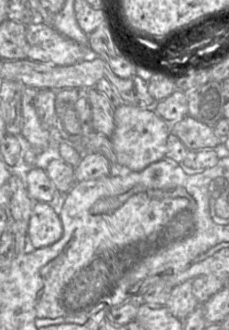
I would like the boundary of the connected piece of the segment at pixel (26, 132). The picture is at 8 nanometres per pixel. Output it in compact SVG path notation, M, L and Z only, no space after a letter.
M23 87L21 100L22 136L32 147L45 149L49 145L49 131L46 130L36 113L33 99L38 89Z

